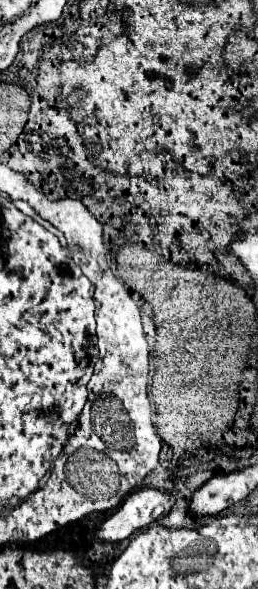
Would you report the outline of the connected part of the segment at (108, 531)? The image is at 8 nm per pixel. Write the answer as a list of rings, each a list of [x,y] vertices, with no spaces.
[[[141,488],[127,496],[117,512],[107,518],[95,532],[105,542],[119,542],[133,532],[147,528],[151,522],[163,518],[173,508],[171,494],[155,488]]]

